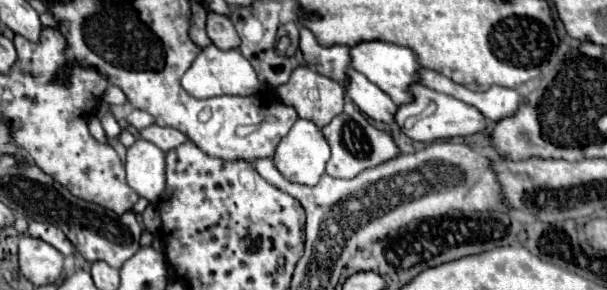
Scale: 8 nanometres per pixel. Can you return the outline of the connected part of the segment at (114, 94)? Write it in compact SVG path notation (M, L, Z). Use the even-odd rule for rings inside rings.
M110 85L110 87L104 91L102 99L104 99L106 103L110 103L110 105L124 105L124 103L126 103L126 95L124 95L116 85Z

